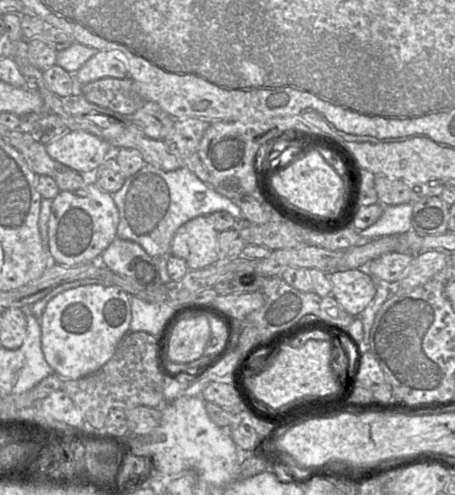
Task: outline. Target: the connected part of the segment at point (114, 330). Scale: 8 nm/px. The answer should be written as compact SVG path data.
M79 286L50 300L39 322L42 352L53 373L63 379L79 379L102 368L130 332L130 295L116 286Z

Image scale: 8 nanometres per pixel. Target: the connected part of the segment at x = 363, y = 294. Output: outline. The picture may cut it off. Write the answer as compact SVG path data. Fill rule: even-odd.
M356 268L327 274L332 295L353 317L359 317L376 294L376 279L366 268Z

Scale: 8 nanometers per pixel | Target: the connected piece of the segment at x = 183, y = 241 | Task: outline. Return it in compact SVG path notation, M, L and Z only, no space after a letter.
M198 216L175 233L171 255L183 259L189 270L199 270L212 265L220 258L218 232L206 216Z

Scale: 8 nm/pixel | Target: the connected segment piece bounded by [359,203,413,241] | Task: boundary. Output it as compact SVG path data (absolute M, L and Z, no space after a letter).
M413 204L384 206L380 218L368 228L359 231L362 241L387 235L400 235L412 230Z

